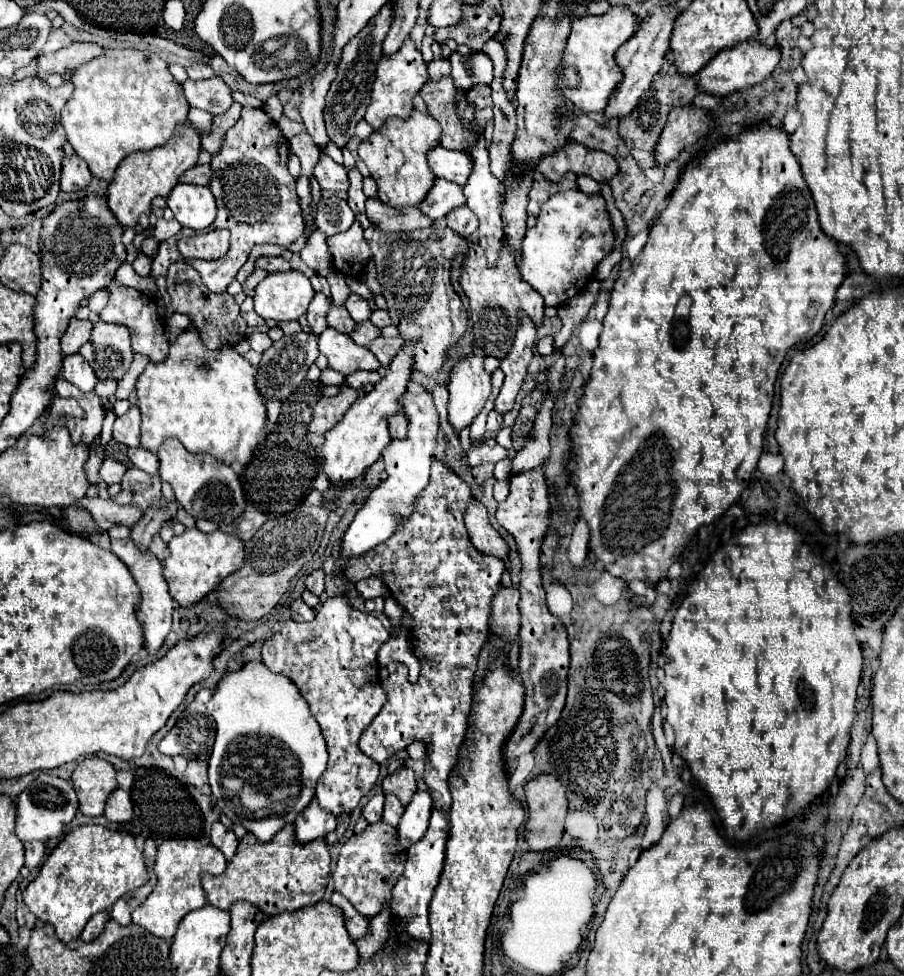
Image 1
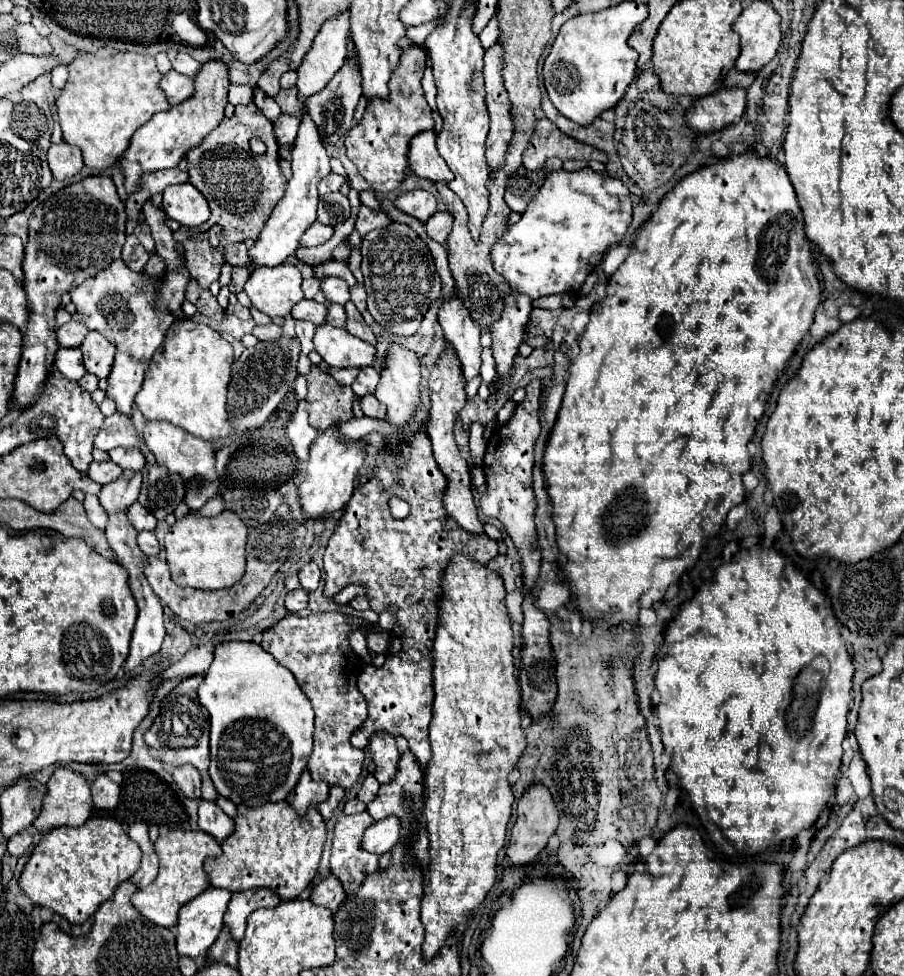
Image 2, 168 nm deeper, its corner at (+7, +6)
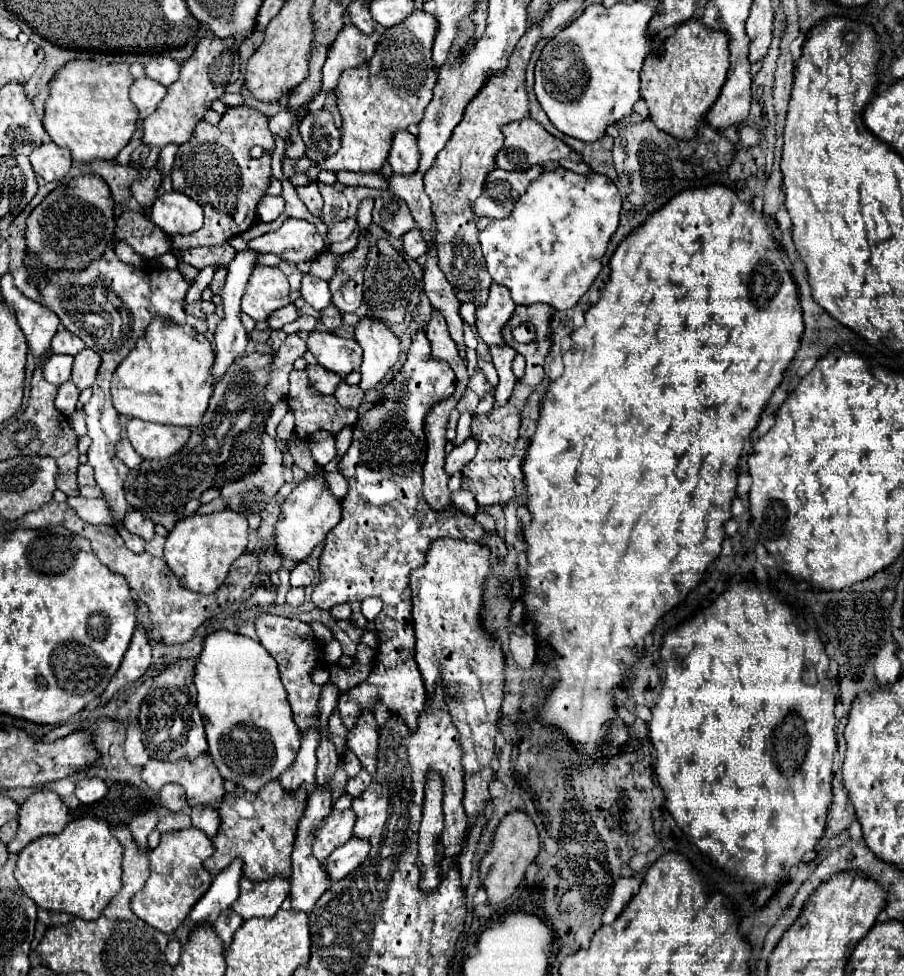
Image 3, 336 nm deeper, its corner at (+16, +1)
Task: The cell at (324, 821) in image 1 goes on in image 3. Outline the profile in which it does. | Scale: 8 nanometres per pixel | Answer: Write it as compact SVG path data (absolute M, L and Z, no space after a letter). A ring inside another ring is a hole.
M308 732L308 734L300 734L302 736L302 744L300 750L296 754L296 760L292 762L292 766L280 774L280 784L286 790L296 790L298 786L312 786L312 782L316 782L316 746L318 746L318 734L316 732Z

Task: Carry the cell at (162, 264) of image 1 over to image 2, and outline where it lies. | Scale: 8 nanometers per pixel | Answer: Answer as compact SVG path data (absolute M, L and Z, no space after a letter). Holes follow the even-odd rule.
M249 103L249 105L237 105L233 117L225 117L219 123L219 127L213 129L201 141L201 145L189 149L187 161L189 161L189 183L195 185L203 193L203 197L207 199L207 203L211 207L211 217L203 225L203 231L209 229L211 225L221 225L223 227L223 241L221 241L221 245L217 249L213 249L213 247L201 247L201 257L205 261L189 261L189 231L183 231L183 227L181 227L181 229L177 229L173 233L173 239L177 243L181 243L183 249L185 249L187 269L189 269L191 277L202 288L208 289L212 282L219 279L221 268L223 263L225 263L223 259L225 245L227 243L239 243L239 241L245 241L245 239L257 239L261 235L261 229L265 227L265 221L269 219L269 213L273 213L277 201L281 201L281 197L285 195L285 185L281 185L281 181L273 181L273 177L283 177L283 173L279 169L279 145L277 145L277 139L273 135L273 123L253 103ZM253 137L259 137L267 145L267 151L263 155L251 153L249 139L253 139Z

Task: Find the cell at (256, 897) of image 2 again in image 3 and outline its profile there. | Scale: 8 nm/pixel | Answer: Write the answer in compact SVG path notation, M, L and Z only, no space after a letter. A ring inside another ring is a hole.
M242 878L240 896L232 904L232 910L244 920L248 918L272 918L290 892L288 878L270 878L264 882L250 882Z

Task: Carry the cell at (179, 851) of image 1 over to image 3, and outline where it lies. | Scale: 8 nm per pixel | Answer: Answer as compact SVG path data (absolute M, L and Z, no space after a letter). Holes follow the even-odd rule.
M194 826L162 834L160 844L148 854L152 874L146 880L144 888L132 898L132 912L152 928L164 934L174 934L174 930L184 924L194 902L198 902L210 888L214 876L202 866L202 862L212 852L212 840L206 838L206 834Z

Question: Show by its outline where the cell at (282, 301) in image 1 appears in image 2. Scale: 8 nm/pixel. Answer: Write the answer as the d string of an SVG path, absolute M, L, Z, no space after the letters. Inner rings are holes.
M281 263L277 267L253 269L251 277L245 283L245 291L255 309L269 317L287 317L303 299L301 291L301 273L295 265Z

